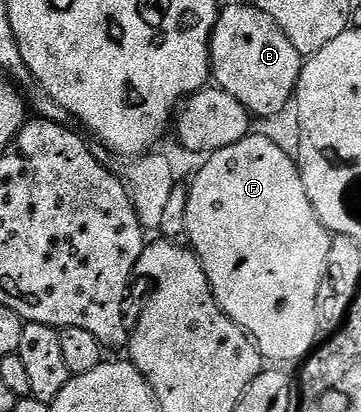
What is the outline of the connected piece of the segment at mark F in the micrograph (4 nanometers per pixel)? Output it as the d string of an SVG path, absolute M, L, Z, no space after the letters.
M251 133L236 141L236 145L209 152L205 159L206 164L188 183L186 239L189 246L198 256L220 309L254 340L263 360L271 359L274 365L297 364L319 342L316 297L326 271L331 232L316 217L312 201L308 201L295 156L268 136Z

